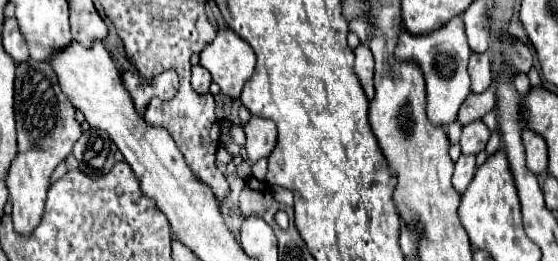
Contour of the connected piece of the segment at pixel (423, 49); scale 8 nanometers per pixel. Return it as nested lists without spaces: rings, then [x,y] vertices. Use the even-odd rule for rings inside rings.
[[[455,16],[441,28],[419,36],[413,36],[403,30],[399,36],[395,56],[397,60],[413,60],[423,70],[427,82],[427,118],[439,126],[447,126],[455,122],[459,106],[471,92],[471,82],[467,74],[467,62],[471,50],[465,40],[465,28],[461,16]]]

